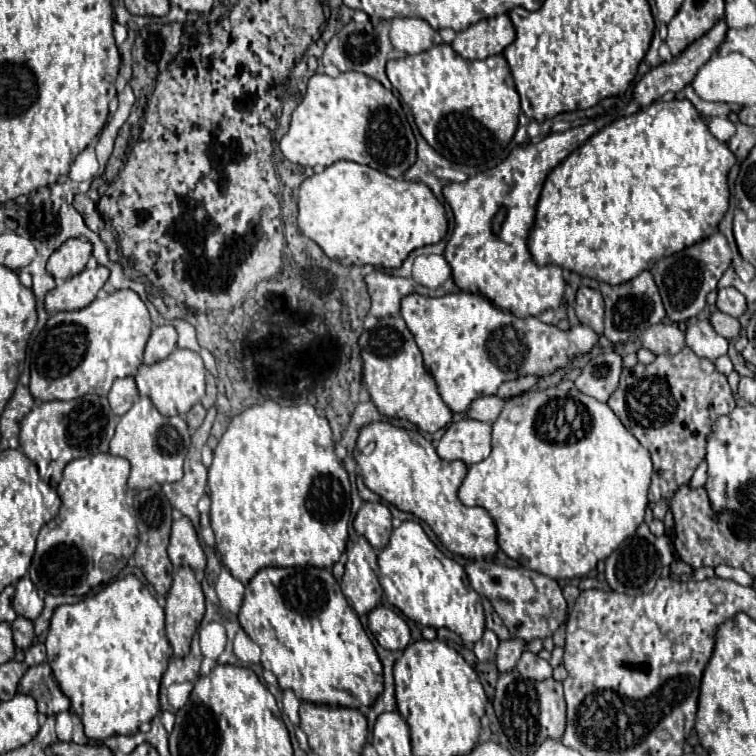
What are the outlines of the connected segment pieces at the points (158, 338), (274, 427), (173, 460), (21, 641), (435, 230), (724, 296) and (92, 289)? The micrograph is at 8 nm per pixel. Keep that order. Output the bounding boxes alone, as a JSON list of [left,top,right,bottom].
[[144,324,178,364],[208,400,350,584],[110,396,190,490],[10,616,34,650],[298,160,448,268],[716,288,746,318],[46,266,110,312]]

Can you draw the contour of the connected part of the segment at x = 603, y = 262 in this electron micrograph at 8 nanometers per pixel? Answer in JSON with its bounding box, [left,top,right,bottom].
[528,98,736,284]

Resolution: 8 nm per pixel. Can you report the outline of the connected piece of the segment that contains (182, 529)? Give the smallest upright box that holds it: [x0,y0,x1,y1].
[168,516,206,570]

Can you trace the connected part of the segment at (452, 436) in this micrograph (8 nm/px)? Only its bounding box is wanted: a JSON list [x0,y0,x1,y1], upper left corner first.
[438,418,492,466]

